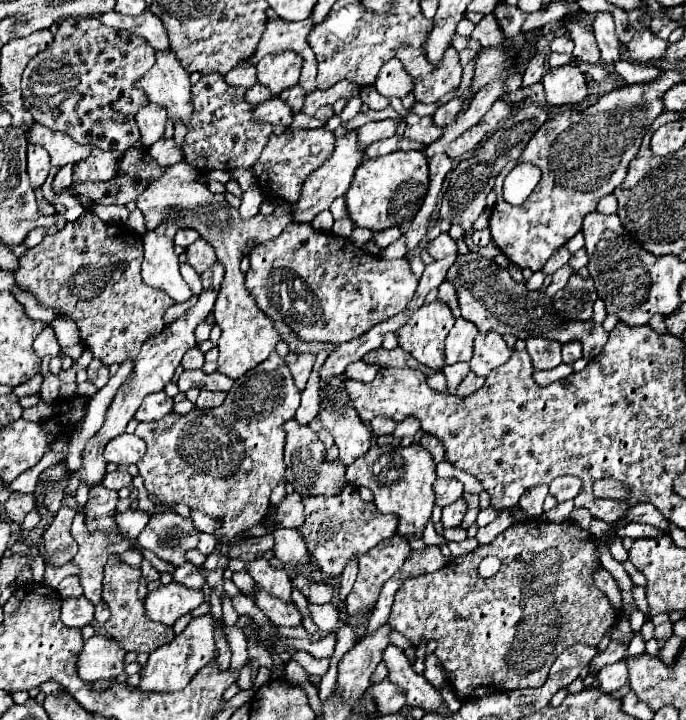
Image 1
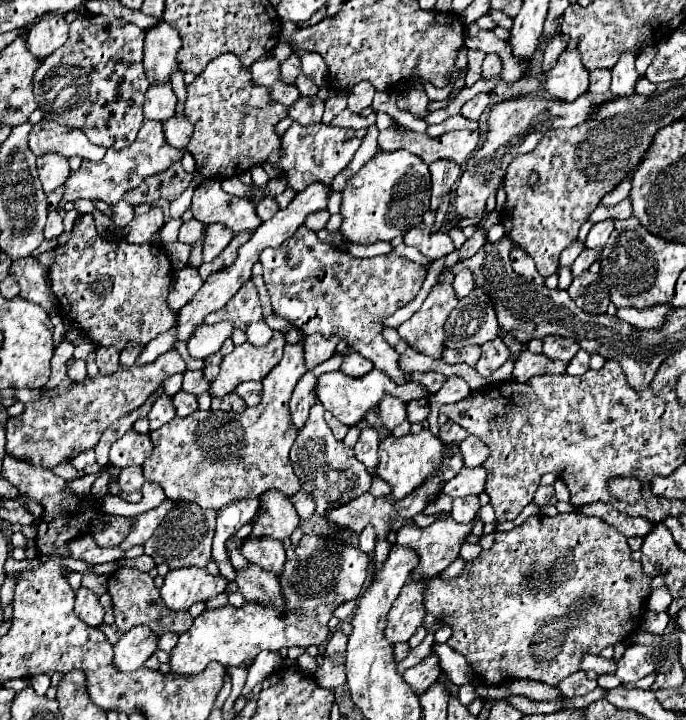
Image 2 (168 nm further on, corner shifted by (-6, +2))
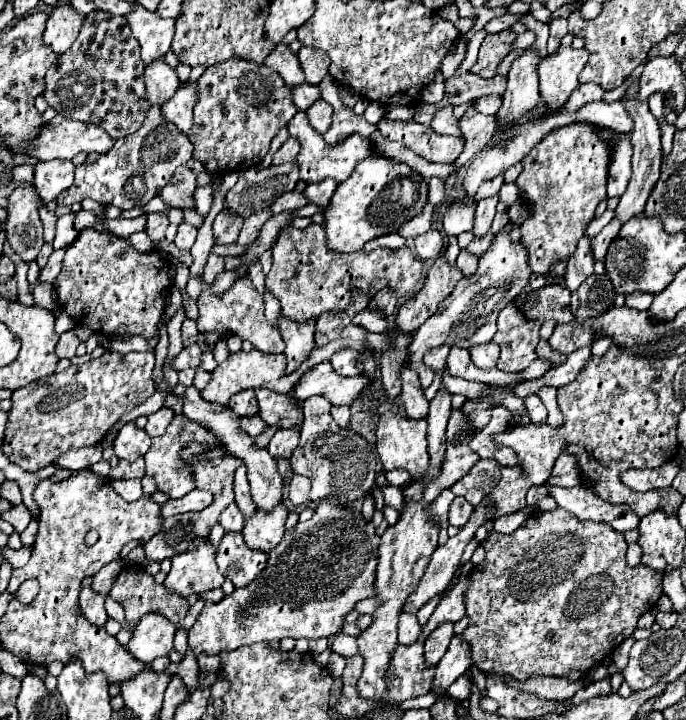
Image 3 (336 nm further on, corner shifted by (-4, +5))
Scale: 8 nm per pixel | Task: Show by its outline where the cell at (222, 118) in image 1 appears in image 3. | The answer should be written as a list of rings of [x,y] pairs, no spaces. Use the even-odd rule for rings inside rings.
[[[230,59],[208,67],[196,81],[198,103],[194,105],[194,125],[188,139],[194,145],[194,159],[204,163],[212,175],[228,175],[260,165],[270,151],[270,141],[298,111],[290,99],[290,87],[266,65],[246,59]]]

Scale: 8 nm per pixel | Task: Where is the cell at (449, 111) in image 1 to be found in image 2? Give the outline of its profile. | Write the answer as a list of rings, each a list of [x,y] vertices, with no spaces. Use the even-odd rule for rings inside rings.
[[[476,94],[472,100],[468,100],[462,108],[462,116],[470,118],[470,120],[478,120],[482,116],[482,112],[488,108],[490,104],[490,94]]]

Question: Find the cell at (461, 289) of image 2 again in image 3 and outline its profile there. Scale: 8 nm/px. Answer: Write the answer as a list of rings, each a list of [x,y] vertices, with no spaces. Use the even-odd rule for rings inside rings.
[[[462,249],[458,259],[456,259],[456,267],[458,267],[458,271],[464,273],[464,277],[470,277],[478,267],[478,257],[474,257],[474,255],[470,255],[468,251]]]

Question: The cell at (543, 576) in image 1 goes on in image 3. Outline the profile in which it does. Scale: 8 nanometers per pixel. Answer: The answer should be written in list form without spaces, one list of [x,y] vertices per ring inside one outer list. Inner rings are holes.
[[[556,509],[556,511],[534,511],[514,533],[510,535],[502,535],[492,531],[486,541],[484,541],[484,549],[486,549],[486,559],[472,569],[470,573],[470,585],[464,591],[464,603],[466,603],[466,615],[470,617],[468,627],[464,629],[464,633],[460,635],[472,651],[472,661],[478,669],[486,671],[486,673],[508,673],[516,679],[528,679],[532,675],[556,675],[556,677],[572,677],[572,679],[580,679],[588,673],[590,667],[600,665],[606,657],[612,655],[612,651],[624,641],[628,639],[634,629],[636,629],[636,621],[640,619],[640,615],[644,615],[646,611],[652,609],[652,605],[656,603],[656,599],[662,593],[662,573],[660,571],[652,571],[650,567],[638,565],[638,567],[628,567],[626,563],[626,541],[624,535],[614,531],[610,525],[606,523],[596,523],[596,521],[580,521],[574,515],[570,515],[564,509]]]

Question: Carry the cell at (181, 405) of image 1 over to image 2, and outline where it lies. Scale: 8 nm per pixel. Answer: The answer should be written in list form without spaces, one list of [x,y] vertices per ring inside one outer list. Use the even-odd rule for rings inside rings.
[[[180,390],[174,398],[172,398],[174,406],[176,406],[176,416],[184,418],[188,414],[192,414],[194,410],[198,410],[198,398],[194,394],[188,394],[184,390]]]

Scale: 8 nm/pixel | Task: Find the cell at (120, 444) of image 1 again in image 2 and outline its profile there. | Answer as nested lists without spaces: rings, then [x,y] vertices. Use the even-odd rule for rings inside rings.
[[[128,430],[120,440],[110,448],[110,464],[126,468],[132,464],[142,464],[152,454],[152,442],[148,434],[138,434]]]

